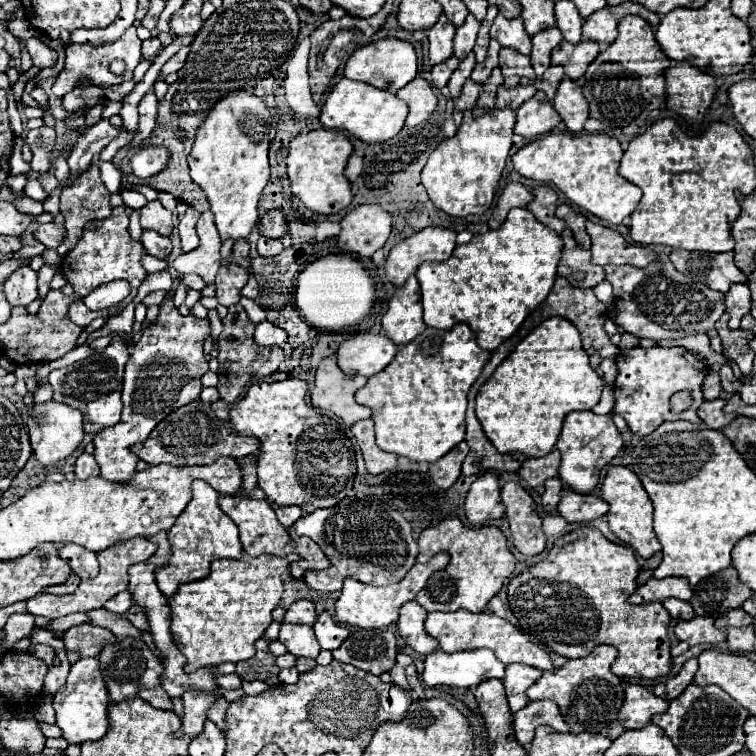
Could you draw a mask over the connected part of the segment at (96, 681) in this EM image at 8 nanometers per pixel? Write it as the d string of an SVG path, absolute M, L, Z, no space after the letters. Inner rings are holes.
M83 657L71 665L67 683L55 693L53 707L57 713L57 725L63 731L63 737L69 743L85 743L85 741L99 741L109 729L109 695L107 687L101 677L99 661L93 657Z

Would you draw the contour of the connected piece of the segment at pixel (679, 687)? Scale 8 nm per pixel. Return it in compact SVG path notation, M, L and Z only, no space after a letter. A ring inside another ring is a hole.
M689 659L675 677L671 677L667 683L655 685L653 693L655 693L657 697L665 699L665 701L673 701L675 697L681 695L681 691L683 691L687 685L693 683L695 671L697 671L697 659Z

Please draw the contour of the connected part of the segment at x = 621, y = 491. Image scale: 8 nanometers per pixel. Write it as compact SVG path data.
M609 467L603 485L601 485L601 497L609 503L609 529L629 547L635 549L643 559L649 559L657 551L661 551L661 543L657 541L657 535L653 531L653 503L643 491L643 485L639 483L637 475L627 467Z

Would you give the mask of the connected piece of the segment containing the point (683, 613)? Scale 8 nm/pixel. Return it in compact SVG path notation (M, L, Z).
M667 599L667 601L663 601L663 605L665 605L665 609L669 611L669 615L671 615L673 619L677 619L677 621L681 621L681 619L689 621L689 619L693 619L693 617L695 617L693 607L691 607L687 601L679 601L679 599Z

